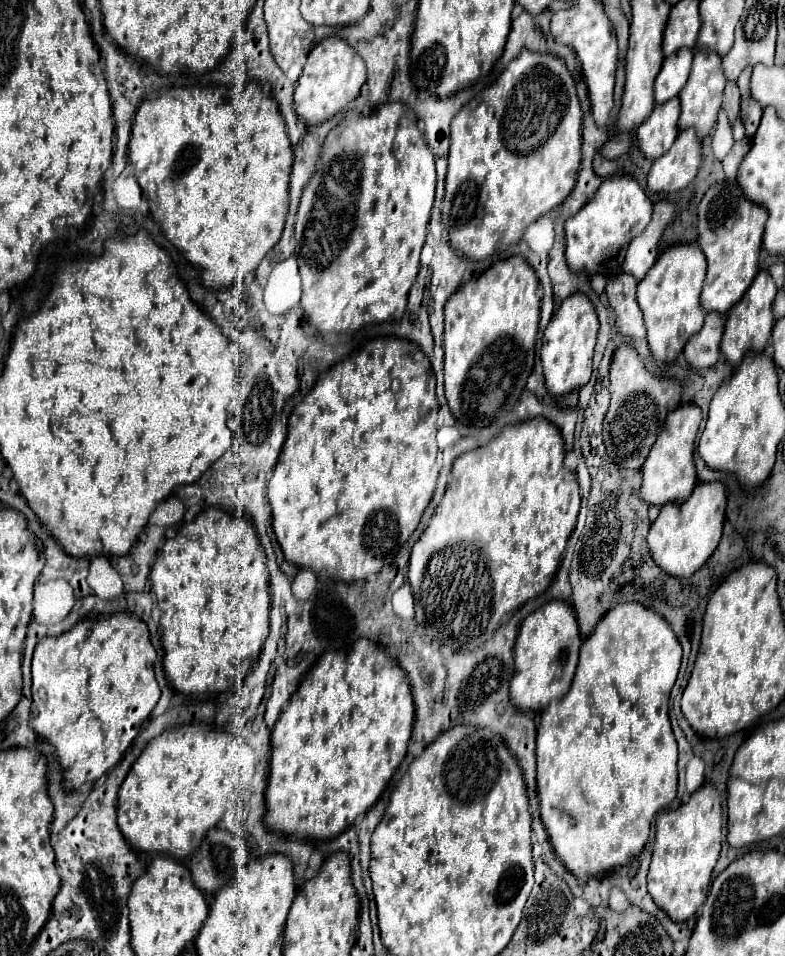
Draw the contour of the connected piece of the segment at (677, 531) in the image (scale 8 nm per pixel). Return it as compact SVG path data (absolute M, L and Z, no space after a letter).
M719 481L697 483L691 497L681 503L667 503L661 507L659 517L651 523L647 543L655 563L675 577L693 575L717 549L727 505L727 487Z

